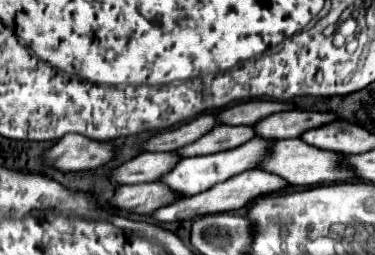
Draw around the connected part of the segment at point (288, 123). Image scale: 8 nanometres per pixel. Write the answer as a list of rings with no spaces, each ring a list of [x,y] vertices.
[[[288,110],[260,120],[254,128],[256,128],[256,134],[262,138],[282,140],[282,138],[300,138],[300,134],[304,134],[308,128],[324,126],[326,122],[334,122],[334,120],[338,120],[338,116],[330,112]]]

